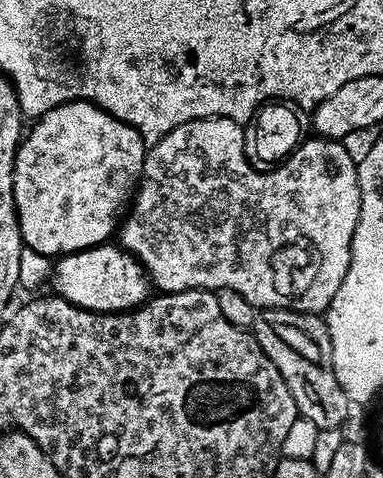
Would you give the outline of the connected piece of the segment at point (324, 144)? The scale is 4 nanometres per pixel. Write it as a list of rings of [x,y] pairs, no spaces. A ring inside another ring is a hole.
[[[217,117],[210,121],[194,121],[188,125],[183,125],[177,131],[173,131],[166,139],[160,141],[158,145],[154,146],[153,152],[150,154],[150,168],[146,170],[145,180],[142,182],[141,188],[138,190],[137,196],[133,201],[133,208],[130,210],[129,216],[121,227],[121,237],[123,233],[123,241],[121,241],[122,248],[126,249],[128,253],[132,253],[138,261],[143,265],[147,271],[148,277],[156,286],[159,285],[164,294],[170,295],[172,293],[188,293],[191,289],[205,289],[208,291],[222,291],[228,289],[229,291],[237,291],[237,295],[241,295],[245,299],[249,299],[249,303],[255,305],[256,310],[263,311],[263,309],[275,309],[271,311],[290,311],[292,313],[302,313],[304,315],[323,315],[330,309],[331,304],[335,302],[335,296],[337,291],[341,291],[341,287],[345,283],[345,279],[349,275],[349,267],[351,266],[351,252],[353,251],[353,239],[355,238],[355,232],[359,226],[359,220],[361,219],[361,183],[359,182],[359,167],[356,158],[351,158],[351,153],[346,148],[346,144],[338,141],[329,141],[326,139],[311,139],[304,140],[303,144],[282,162],[274,171],[264,171],[262,168],[256,167],[251,158],[247,156],[247,133],[244,126],[238,121],[226,121],[223,117]]]

